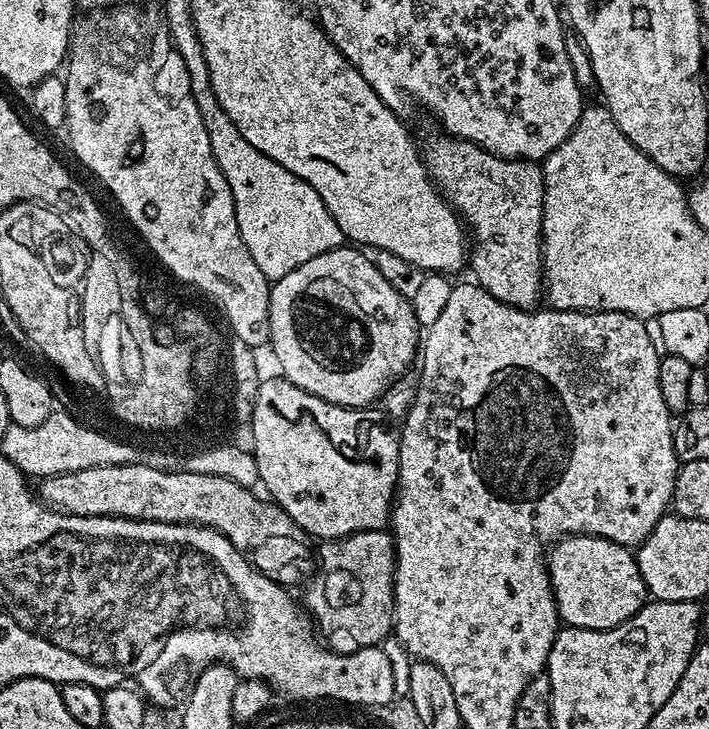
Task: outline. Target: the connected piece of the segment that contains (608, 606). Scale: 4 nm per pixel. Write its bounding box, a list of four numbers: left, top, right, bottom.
[546,536,646,630]

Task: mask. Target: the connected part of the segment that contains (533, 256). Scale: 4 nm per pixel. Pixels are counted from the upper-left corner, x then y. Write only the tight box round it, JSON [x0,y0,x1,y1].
[422,134,544,309]

